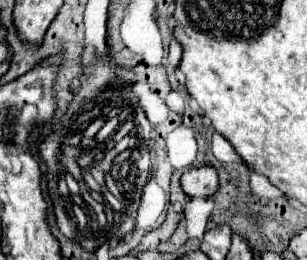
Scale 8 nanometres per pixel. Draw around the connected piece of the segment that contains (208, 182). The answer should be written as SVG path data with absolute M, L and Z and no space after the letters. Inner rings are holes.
M211 166L191 168L181 176L181 188L189 198L211 198L217 192L217 172Z

